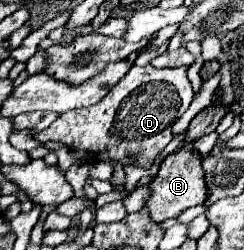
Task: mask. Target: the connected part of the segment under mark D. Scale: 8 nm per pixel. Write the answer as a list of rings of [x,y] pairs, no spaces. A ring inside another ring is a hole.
[[[132,65],[132,69],[108,91],[104,99],[96,105],[62,113],[56,123],[36,133],[36,137],[40,141],[64,141],[84,163],[112,163],[112,183],[124,183],[126,173],[122,161],[126,157],[130,157],[134,165],[150,169],[156,157],[170,143],[172,125],[184,115],[194,97],[194,89],[186,73],[188,67],[156,69],[152,65]]]

